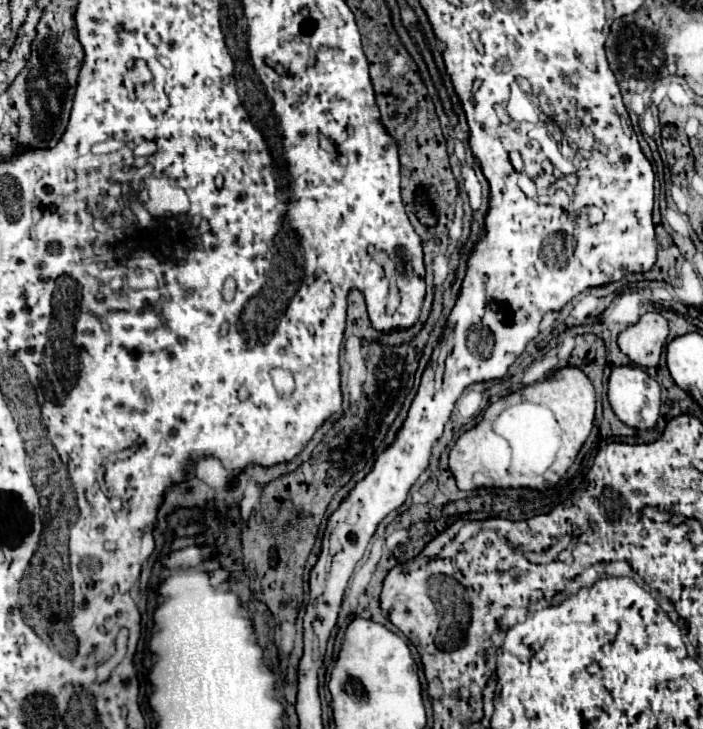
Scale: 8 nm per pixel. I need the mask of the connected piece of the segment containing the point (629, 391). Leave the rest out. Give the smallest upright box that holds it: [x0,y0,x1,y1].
[608,366,660,430]

